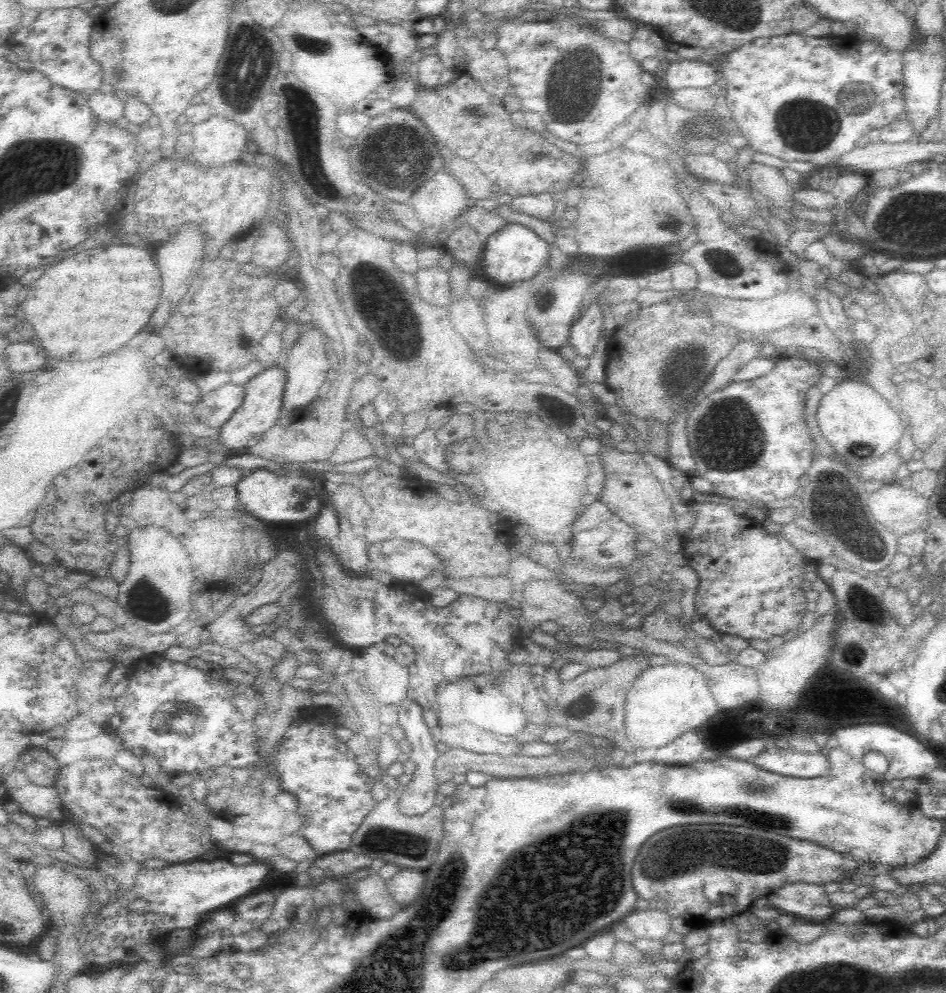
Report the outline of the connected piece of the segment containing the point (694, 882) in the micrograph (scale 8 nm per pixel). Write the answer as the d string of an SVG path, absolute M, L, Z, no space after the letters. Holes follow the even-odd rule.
M724 823L672 826L668 830L654 834L644 844L632 872L633 886L642 905L650 904L652 909L662 909L668 913L668 916L676 924L689 927L709 923L716 918L732 917L747 921L753 907L761 902L763 903L763 899L774 888L778 888L782 884L808 882L809 884L823 886L828 882L837 882L844 885L856 878L857 869L858 864L848 856L812 844L812 842L794 840L788 835L776 834L771 830L732 826ZM718 868L730 870L730 876L734 880L734 894L729 897L734 898L734 904L730 904L730 910L724 910L720 904L714 906L710 900L704 897L704 878Z

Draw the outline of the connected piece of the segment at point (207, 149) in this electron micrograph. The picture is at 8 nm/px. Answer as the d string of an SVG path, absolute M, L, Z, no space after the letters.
M224 115L212 116L206 121L202 121L202 128L194 126L194 148L192 152L196 154L196 158L190 160L198 160L200 166L213 167L214 165L223 165L236 160L244 160L251 156L251 145L246 128L240 123L233 121Z

